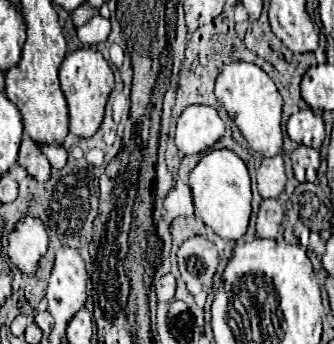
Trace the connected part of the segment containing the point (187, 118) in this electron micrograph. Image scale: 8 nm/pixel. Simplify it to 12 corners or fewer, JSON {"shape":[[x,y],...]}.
{"shape":[[192,104],[178,118],[182,154],[206,152],[222,136],[216,108]]}

